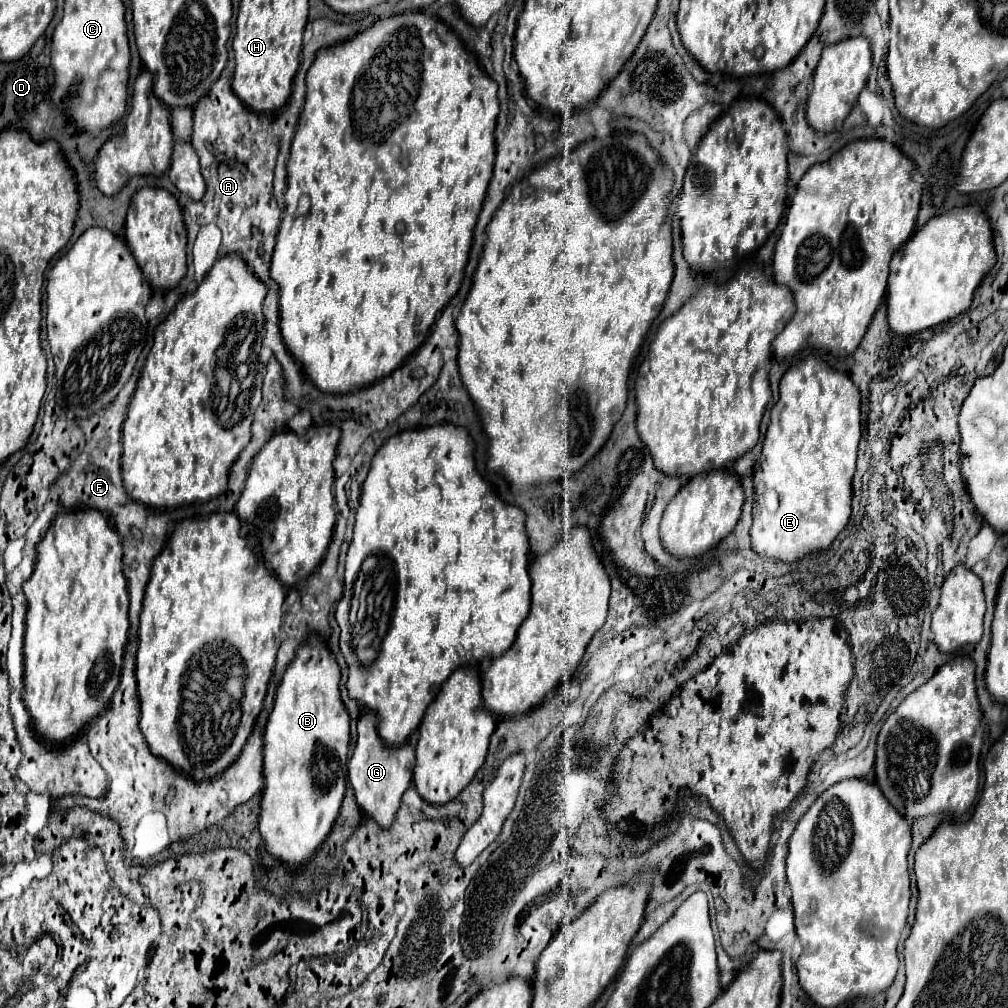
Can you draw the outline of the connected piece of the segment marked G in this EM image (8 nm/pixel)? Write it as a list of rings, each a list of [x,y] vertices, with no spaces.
[[[366,711],[358,721],[358,743],[354,755],[348,763],[348,783],[354,789],[356,801],[366,815],[370,815],[380,827],[390,827],[394,815],[400,807],[402,793],[412,783],[412,769],[414,769],[414,747],[410,743],[402,743],[402,747],[390,747],[378,737],[378,717]]]

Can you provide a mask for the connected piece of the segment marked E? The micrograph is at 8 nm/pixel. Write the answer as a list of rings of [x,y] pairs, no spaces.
[[[814,355],[784,373],[780,381],[780,399],[770,411],[770,425],[754,471],[754,523],[750,537],[752,549],[758,555],[792,563],[832,545],[850,519],[852,475],[856,471],[860,435],[860,391],[846,373],[832,369]]]

